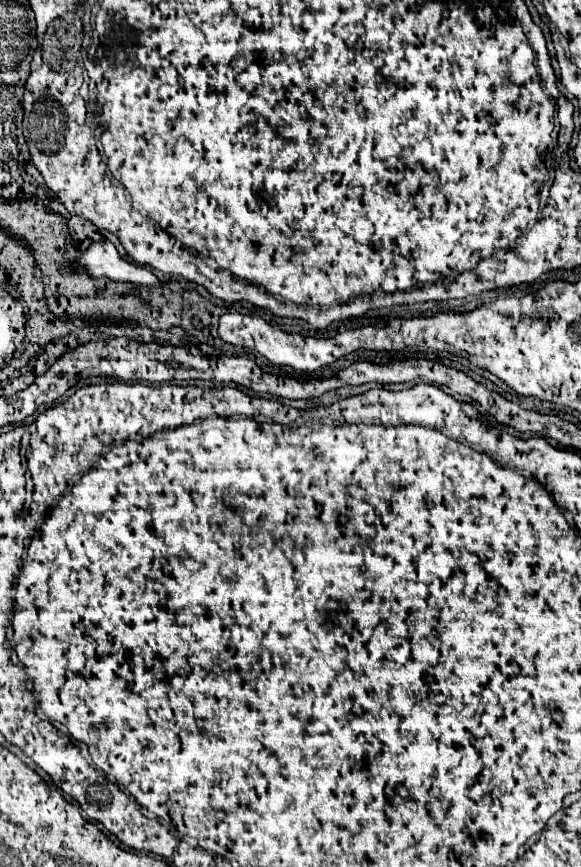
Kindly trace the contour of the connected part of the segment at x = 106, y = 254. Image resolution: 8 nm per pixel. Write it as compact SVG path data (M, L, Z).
M110 241L92 243L90 249L80 257L78 265L86 267L92 277L108 277L112 281L128 281L138 285L160 285L158 277L136 263L130 263L120 257L116 247Z

